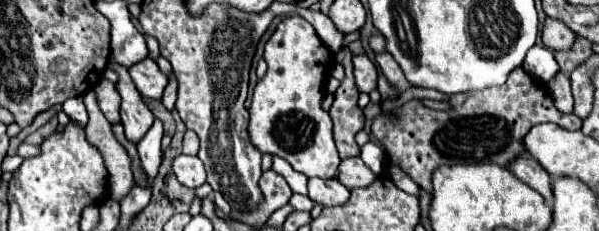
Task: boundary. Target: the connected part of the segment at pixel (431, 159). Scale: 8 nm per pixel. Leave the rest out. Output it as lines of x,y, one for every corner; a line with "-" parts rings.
524,68
512,70
504,86
474,94
452,94
448,104
450,110
446,112
426,106
402,106
394,110
400,114
400,122
392,124
386,120
386,114
380,114
372,124
372,134
384,144
388,162
400,166
400,170
426,192
432,192
432,172
444,164
490,162
506,168
524,152
524,136
534,124
554,122
568,130
578,130
582,126
576,114
560,112
544,84
526,74

